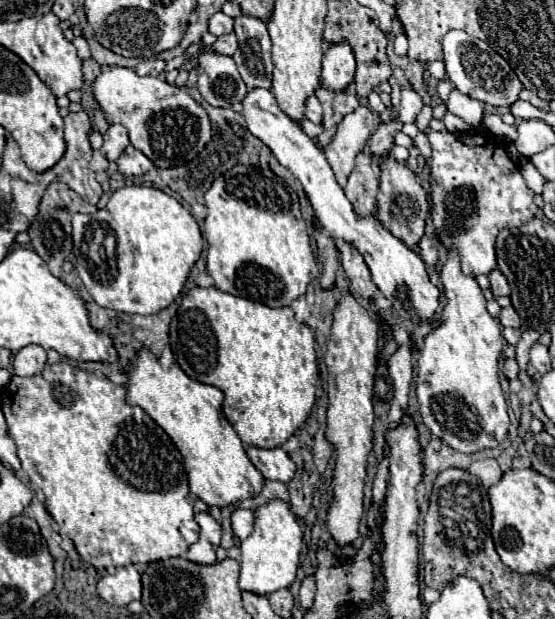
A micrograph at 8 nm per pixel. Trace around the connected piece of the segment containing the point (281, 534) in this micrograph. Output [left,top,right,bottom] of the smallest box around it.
[239,499,303,597]

